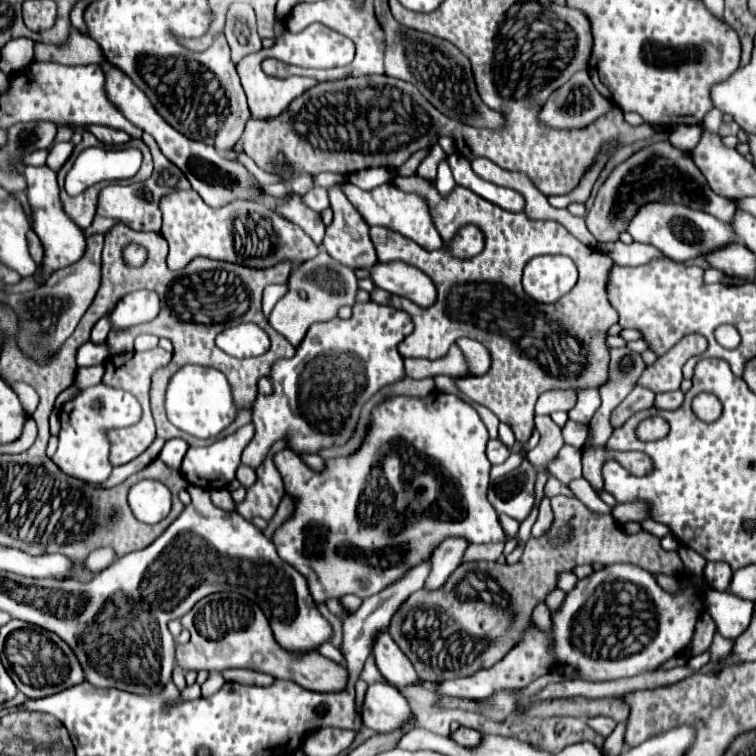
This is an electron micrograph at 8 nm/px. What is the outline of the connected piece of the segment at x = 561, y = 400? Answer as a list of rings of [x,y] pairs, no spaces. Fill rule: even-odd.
[[[558,389],[558,391],[546,391],[540,395],[536,403],[536,415],[550,415],[554,411],[570,411],[576,403],[576,395],[572,389]]]

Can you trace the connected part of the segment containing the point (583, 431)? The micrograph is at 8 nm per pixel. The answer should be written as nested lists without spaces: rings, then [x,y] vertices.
[[[568,421],[562,427],[562,437],[564,437],[564,443],[574,445],[574,447],[580,449],[584,445],[586,437],[588,437],[588,427],[580,425],[580,423],[574,423],[574,421]]]

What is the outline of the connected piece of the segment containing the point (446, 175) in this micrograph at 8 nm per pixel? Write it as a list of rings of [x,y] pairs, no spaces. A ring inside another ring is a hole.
[[[444,157],[444,159],[440,161],[440,165],[438,165],[436,187],[438,187],[438,191],[440,191],[442,195],[446,195],[446,193],[450,193],[450,191],[454,189],[452,185],[456,185],[456,181],[454,181],[454,177],[452,177],[452,171],[448,169],[448,159]]]

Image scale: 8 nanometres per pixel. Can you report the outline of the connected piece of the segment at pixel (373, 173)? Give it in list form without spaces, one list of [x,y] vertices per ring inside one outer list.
[[[384,167],[362,169],[362,171],[356,171],[350,175],[350,183],[354,183],[360,189],[374,189],[378,185],[390,183],[394,177],[396,177],[394,169],[384,169]]]

